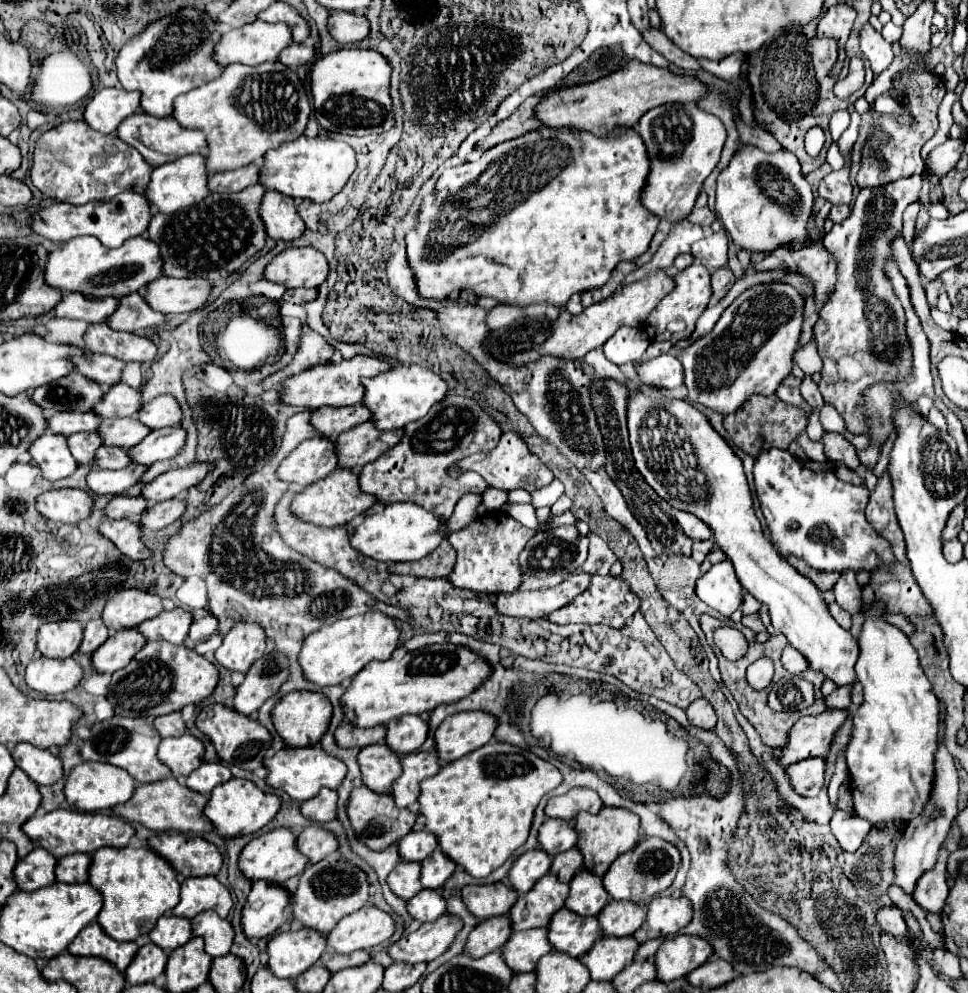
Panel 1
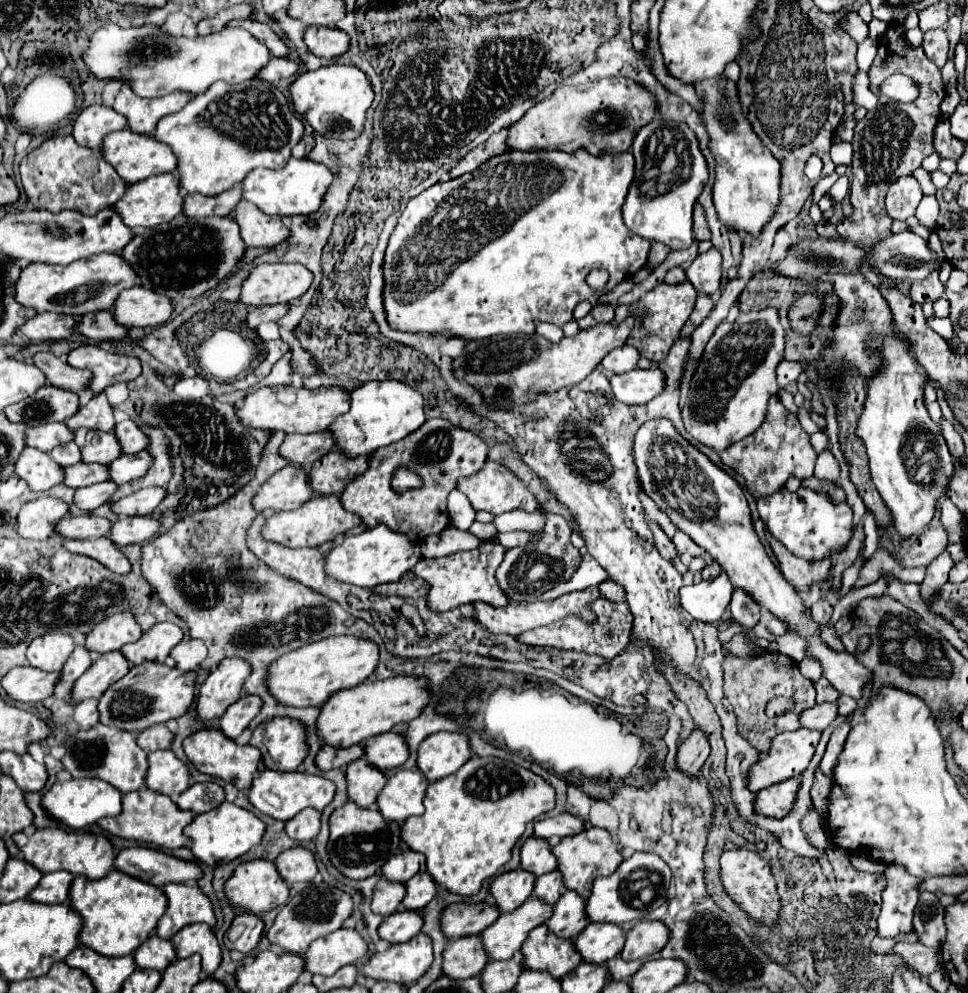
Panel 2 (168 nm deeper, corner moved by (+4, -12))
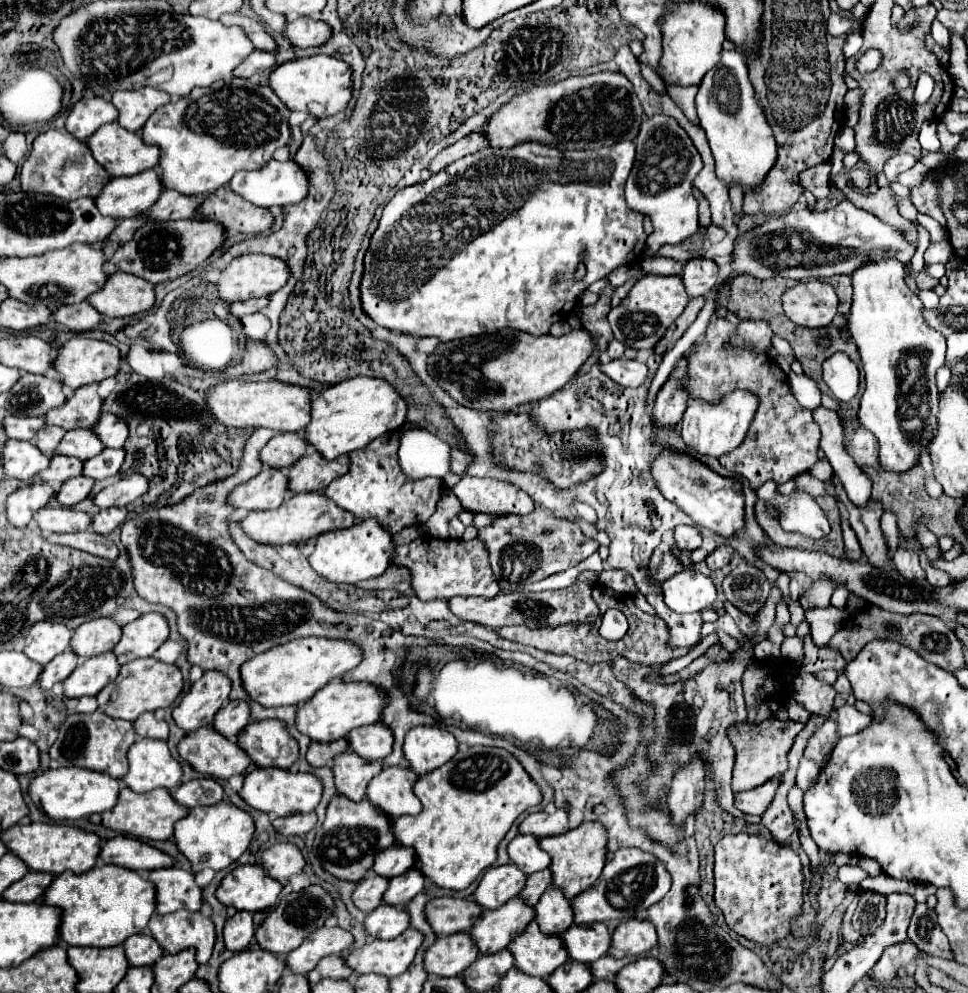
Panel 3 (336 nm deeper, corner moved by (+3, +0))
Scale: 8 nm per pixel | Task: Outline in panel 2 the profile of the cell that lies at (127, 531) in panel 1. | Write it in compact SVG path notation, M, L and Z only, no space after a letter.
M107 537L89 539L89 541L63 539L63 547L71 553L85 555L85 557L99 561L101 565L105 565L113 573L129 573L131 571L131 563L127 561L127 557L117 547L113 547L113 541L109 541Z

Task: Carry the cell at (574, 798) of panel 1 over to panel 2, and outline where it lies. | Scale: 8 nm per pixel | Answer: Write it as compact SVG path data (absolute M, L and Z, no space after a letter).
M561 813L561 815L555 815L555 817L547 817L547 819L537 821L535 823L533 837L551 841L551 839L571 837L571 835L577 835L581 831L583 831L583 821L581 819L577 819L571 813Z

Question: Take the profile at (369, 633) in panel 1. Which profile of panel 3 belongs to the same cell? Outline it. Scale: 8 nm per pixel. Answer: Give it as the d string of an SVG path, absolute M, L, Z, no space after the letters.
M306 637L294 639L286 645L276 645L242 665L242 681L248 695L264 707L298 705L310 699L332 679L340 679L364 659L362 649L354 641L346 639L322 639Z

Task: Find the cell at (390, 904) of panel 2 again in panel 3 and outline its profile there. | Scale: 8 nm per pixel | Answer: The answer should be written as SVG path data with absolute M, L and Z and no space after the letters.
M368 871L366 877L360 881L358 889L352 895L356 907L362 909L364 913L370 913L376 907L380 907L382 905L382 895L384 895L388 883L390 883L388 879L382 879L380 875L374 875L374 871Z

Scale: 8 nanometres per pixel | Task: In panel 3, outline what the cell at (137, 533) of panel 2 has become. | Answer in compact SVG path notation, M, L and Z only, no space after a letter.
M110 507L110 509L102 509L100 513L96 513L92 517L92 529L96 533L102 533L102 535L110 535L116 527L120 527L124 523L124 519L128 517L128 511L126 509L120 509L120 507Z

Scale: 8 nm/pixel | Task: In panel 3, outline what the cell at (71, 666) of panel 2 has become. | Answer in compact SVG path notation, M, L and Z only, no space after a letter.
M66 649L62 655L58 655L58 659L46 663L40 675L40 687L50 689L54 683L64 681L76 669L76 665L78 665L78 657L74 655L72 649Z

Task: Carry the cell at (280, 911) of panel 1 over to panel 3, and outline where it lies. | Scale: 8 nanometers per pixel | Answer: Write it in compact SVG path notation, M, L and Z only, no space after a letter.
M236 911L224 925L224 943L230 951L242 951L254 937L254 921L250 911Z

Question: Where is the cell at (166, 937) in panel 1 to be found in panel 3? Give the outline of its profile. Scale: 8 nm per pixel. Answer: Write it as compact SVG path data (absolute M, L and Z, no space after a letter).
M138 933L124 941L126 957L130 965L154 965L164 953L154 939L150 939L150 933Z

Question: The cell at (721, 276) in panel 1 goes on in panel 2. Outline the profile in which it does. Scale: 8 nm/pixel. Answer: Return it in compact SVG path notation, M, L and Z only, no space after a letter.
M699 295L697 297L697 303L695 303L695 309L693 309L693 313L689 317L689 321L681 329L681 337L689 337L695 331L695 327L699 327L699 323L709 315L711 309L713 309L713 297Z

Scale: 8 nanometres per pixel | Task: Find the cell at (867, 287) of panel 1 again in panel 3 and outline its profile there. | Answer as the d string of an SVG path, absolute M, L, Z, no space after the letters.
M900 153L900 155L890 157L890 159L886 161L886 165L884 165L884 167L886 167L884 175L886 175L888 183L890 183L890 185L898 183L898 175L900 175L902 171L908 171L914 163L916 163L916 159L914 159L912 155L906 155L906 153Z

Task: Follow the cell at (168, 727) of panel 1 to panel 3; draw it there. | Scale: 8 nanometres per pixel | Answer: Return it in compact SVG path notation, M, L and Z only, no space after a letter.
M146 713L140 715L134 721L134 731L140 737L148 737L148 739L168 739L168 725L162 719L156 719L154 713Z

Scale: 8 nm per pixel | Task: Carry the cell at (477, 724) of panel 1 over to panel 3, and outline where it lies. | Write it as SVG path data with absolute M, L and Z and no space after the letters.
M436 725L414 727L404 741L404 757L418 775L430 773L436 767L448 763L456 751L456 737L448 729Z

